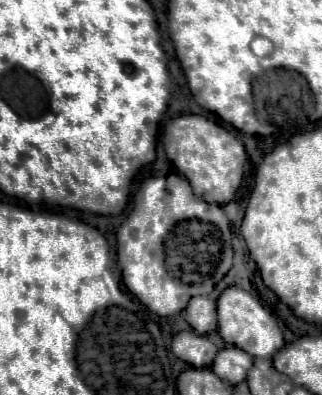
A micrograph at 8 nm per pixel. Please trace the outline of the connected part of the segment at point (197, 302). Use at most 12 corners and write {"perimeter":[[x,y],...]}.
{"perimeter":[[191,298],[187,322],[197,334],[217,330],[215,300]]}

